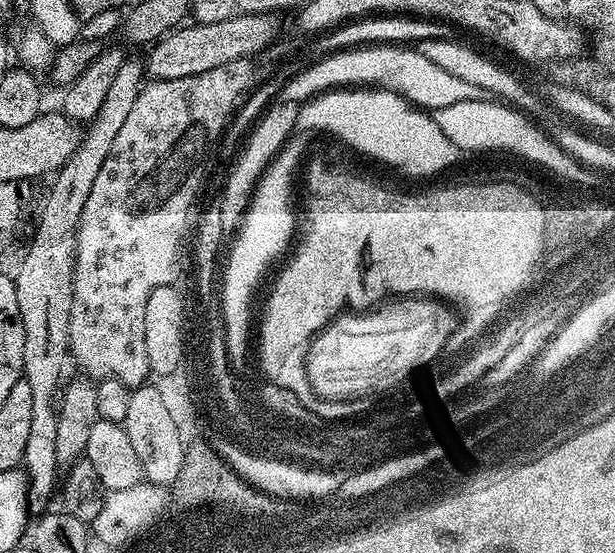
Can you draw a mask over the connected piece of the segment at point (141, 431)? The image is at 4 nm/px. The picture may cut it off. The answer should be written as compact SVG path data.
M156 384L138 385L129 394L127 415L123 426L130 444L139 459L141 476L153 485L171 486L178 479L177 469L181 467L182 446L186 438L177 427L178 418L172 408L163 399L160 388Z

